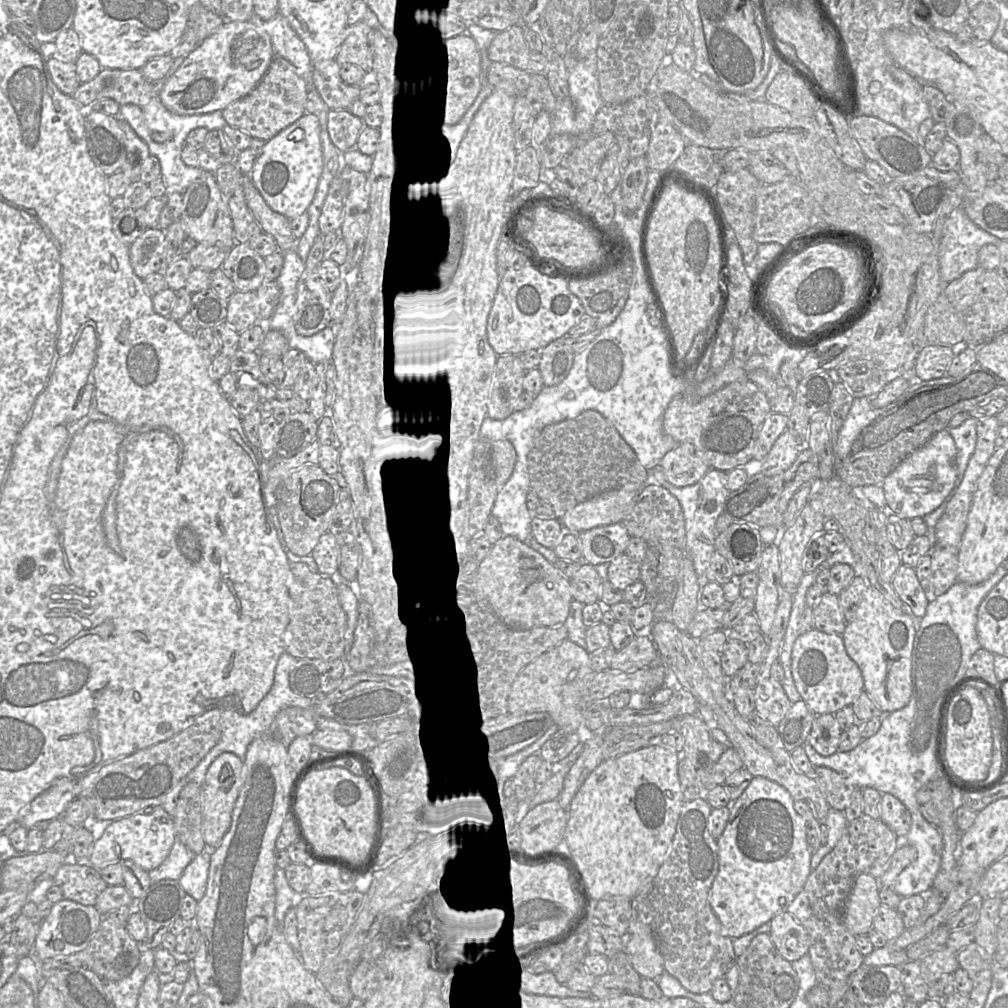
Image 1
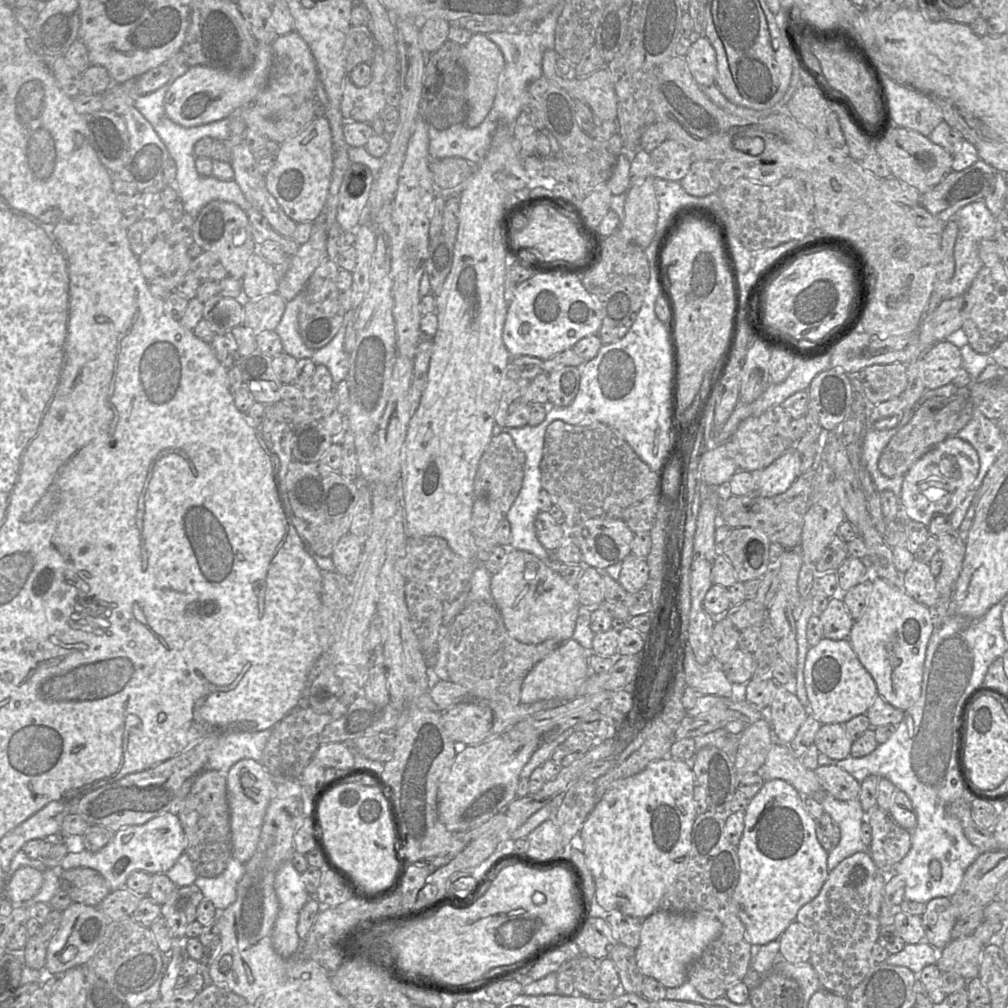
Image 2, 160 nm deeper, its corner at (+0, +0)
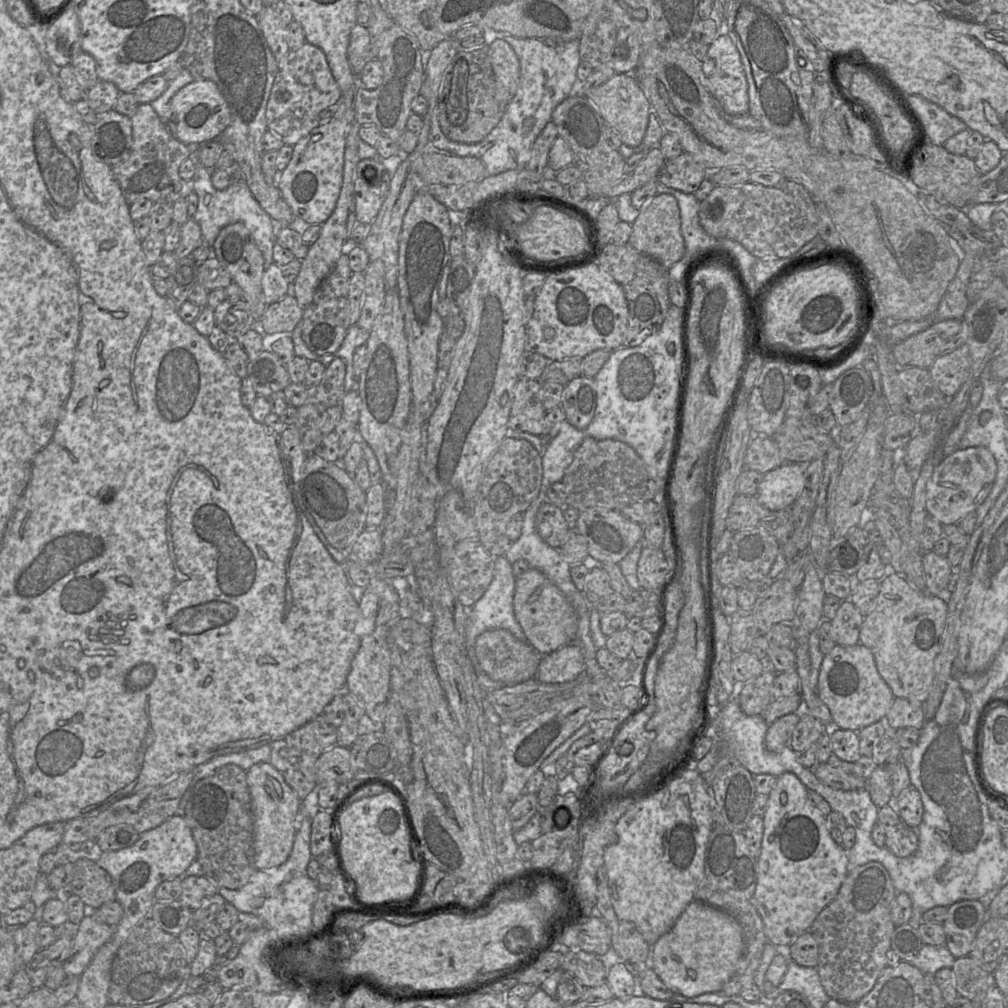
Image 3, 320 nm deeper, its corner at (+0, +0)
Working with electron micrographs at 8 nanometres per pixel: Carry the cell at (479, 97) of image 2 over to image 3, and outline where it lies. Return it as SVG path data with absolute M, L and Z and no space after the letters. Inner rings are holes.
M503 39L487 45L496 81L497 101L505 109L520 83L520 62L513 48Z

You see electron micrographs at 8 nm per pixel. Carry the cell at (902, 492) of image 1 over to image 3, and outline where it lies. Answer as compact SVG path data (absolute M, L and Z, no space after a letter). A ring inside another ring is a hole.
M984 446L958 448L935 467L926 486L926 509L941 524L958 524L989 496L997 475L994 455Z

